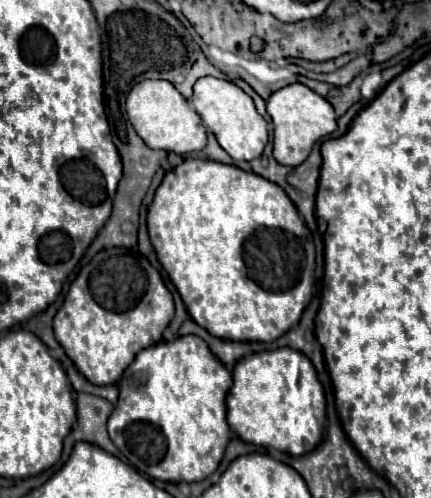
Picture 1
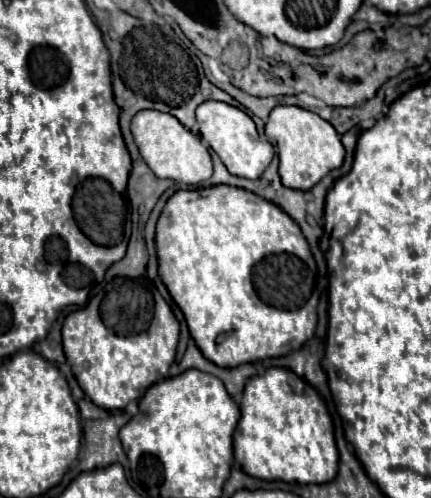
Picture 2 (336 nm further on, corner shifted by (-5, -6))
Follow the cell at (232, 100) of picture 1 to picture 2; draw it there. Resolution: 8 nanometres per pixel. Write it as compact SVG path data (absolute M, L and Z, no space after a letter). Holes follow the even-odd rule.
M208 100L208 102L202 102L198 106L196 122L200 126L202 142L220 156L220 160L224 162L228 172L234 176L256 180L274 158L272 144L268 140L260 140L252 118L240 108L234 108L234 106L224 104L224 102Z

